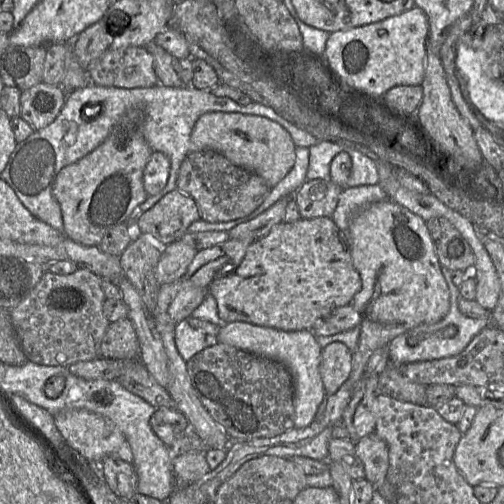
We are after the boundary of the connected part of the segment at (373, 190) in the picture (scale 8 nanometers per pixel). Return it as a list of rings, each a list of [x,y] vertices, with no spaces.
[[[378,184],[342,188],[337,206],[331,216],[342,231],[347,230],[352,217],[360,208],[389,199],[386,192]]]

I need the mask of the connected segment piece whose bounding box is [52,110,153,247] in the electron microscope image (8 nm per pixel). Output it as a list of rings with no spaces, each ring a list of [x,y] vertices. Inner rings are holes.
[[[129,110],[97,148],[65,166],[56,175],[52,193],[60,205],[63,232],[69,239],[84,246],[98,247],[105,232],[112,226],[125,223],[135,208],[148,197],[143,186],[143,173],[153,151],[144,138],[142,123],[142,111]]]

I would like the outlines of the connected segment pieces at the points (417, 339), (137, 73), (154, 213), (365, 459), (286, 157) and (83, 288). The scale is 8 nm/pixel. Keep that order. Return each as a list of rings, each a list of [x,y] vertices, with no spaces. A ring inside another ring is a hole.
[[[442,265],[441,271],[449,289],[450,308],[448,313],[436,323],[421,324],[395,337],[387,345],[391,364],[428,361],[455,356],[462,352],[485,326],[491,324],[488,318],[470,318],[461,313],[458,307],[460,293],[459,289],[453,284],[452,271]],[[450,325],[457,327],[457,333],[450,338],[442,337],[442,330]]]
[[[108,47],[86,69],[90,84],[119,88],[159,85],[153,56],[146,47]]]
[[[175,189],[137,216],[140,233],[149,234],[161,246],[179,240],[193,222],[201,219],[192,197]]]
[[[371,432],[355,442],[355,451],[363,463],[365,479],[373,485],[380,484],[386,478],[389,467],[387,443]]]
[[[207,112],[196,121],[189,151],[213,150],[225,156],[234,165],[251,171],[273,188],[292,169],[296,146],[286,129],[266,117],[238,112]]]
[[[84,267],[68,275],[45,271],[29,294],[10,310],[12,325],[28,361],[68,367],[101,357],[100,345],[109,325],[102,310],[106,297],[101,278]]]

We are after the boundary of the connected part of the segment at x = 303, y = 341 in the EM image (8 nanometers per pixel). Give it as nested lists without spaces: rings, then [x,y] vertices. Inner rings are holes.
[[[237,321],[223,324],[217,339],[220,343],[284,364],[292,375],[295,388],[294,427],[305,428],[311,424],[325,397],[325,389],[319,371],[322,348],[312,330],[283,331]]]

